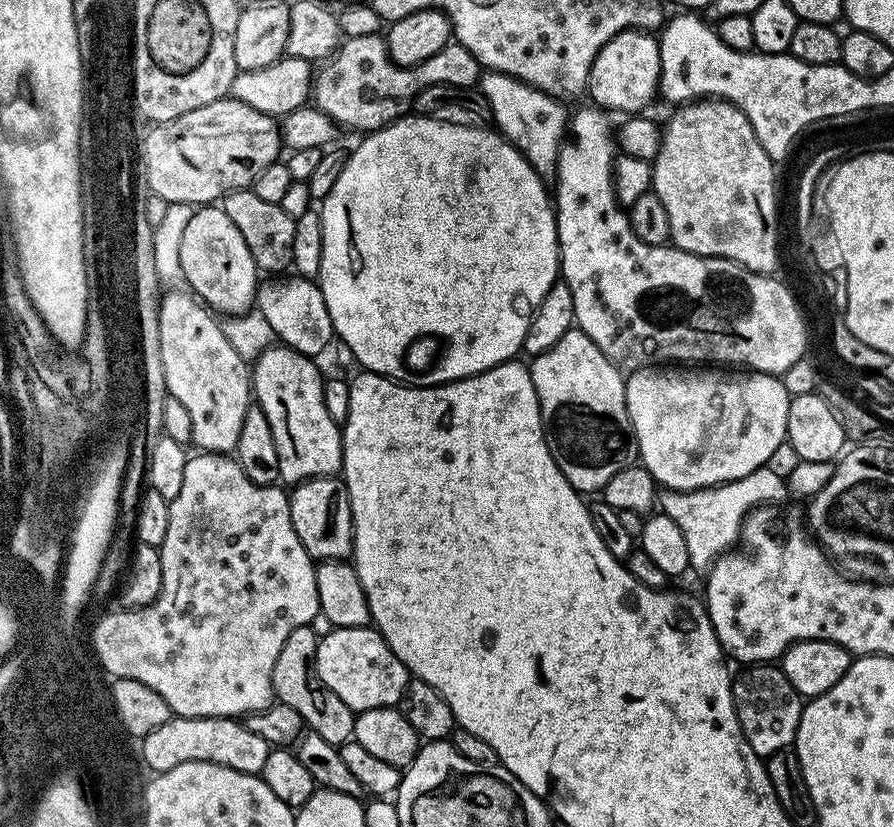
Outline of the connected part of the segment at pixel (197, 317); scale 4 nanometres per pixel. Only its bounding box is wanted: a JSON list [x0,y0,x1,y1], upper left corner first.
[158,291,254,454]

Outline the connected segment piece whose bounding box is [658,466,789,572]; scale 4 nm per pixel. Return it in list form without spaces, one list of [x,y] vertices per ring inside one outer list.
[[[765,466],[751,471],[745,478],[710,488],[690,492],[664,490],[659,493],[658,504],[663,515],[670,517],[686,538],[687,558],[693,571],[702,572],[710,568],[717,557],[724,555],[739,541],[740,528],[752,509],[762,504],[780,504],[789,497],[787,479],[771,468]]]

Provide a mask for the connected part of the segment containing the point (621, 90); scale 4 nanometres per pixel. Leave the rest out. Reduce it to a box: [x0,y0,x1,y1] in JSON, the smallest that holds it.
[586,30,660,114]

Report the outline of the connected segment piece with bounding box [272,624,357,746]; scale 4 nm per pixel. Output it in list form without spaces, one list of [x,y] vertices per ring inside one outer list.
[[[311,624],[290,630],[290,638],[286,638],[278,659],[274,661],[272,694],[279,703],[290,706],[293,710],[298,710],[298,714],[302,714],[307,731],[339,746],[353,739],[357,713],[352,712],[350,706],[346,706],[346,702],[342,702],[342,698],[334,694],[334,690],[326,687],[322,678],[318,678],[316,651],[319,641],[320,637]]]

